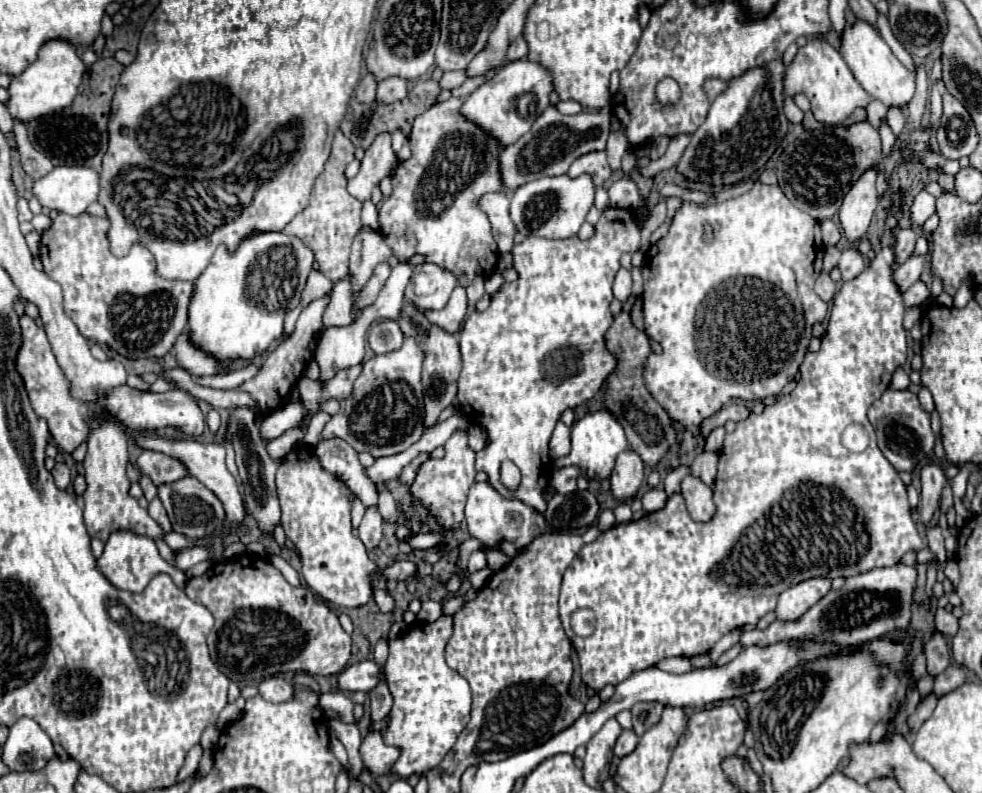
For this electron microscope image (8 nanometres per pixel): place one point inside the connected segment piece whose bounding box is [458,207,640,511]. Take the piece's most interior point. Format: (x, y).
(514, 384)

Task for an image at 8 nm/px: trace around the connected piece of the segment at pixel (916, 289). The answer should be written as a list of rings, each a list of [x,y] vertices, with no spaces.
[[[916,281],[906,293],[904,293],[904,305],[906,307],[912,307],[912,305],[922,305],[926,303],[930,297],[930,289],[922,283],[922,281]]]

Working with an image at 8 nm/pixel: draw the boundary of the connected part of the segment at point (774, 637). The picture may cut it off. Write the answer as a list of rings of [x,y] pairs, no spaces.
[[[892,565],[872,569],[868,573],[848,577],[840,591],[830,591],[814,607],[810,607],[796,621],[774,621],[766,629],[752,629],[752,645],[768,647],[786,639],[822,639],[824,643],[858,645],[898,627],[910,625],[912,593],[916,583],[916,569],[908,565]]]

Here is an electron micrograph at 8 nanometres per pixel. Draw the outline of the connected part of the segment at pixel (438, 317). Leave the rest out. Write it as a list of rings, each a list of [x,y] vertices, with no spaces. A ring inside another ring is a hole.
[[[458,285],[452,291],[452,299],[448,301],[448,305],[440,311],[422,311],[422,315],[426,315],[426,319],[430,319],[430,323],[438,323],[438,327],[442,327],[448,333],[456,333],[466,317],[466,309],[468,309],[468,297],[466,297],[466,289],[462,285]]]

